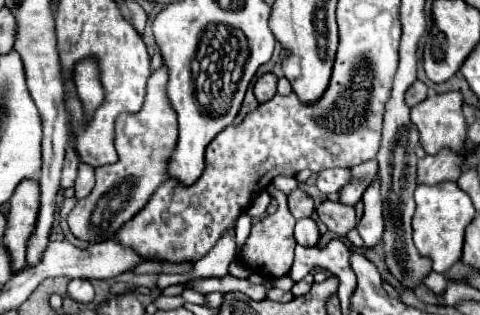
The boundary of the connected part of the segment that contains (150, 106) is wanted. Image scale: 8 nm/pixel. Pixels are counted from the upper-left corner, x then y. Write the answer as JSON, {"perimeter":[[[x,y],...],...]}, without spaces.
{"perimeter":[[[167,66],[157,68],[147,86],[147,96],[145,104],[137,114],[129,116],[119,116],[115,124],[115,148],[119,154],[119,160],[115,164],[99,166],[95,168],[95,188],[89,196],[81,198],[77,206],[71,210],[67,216],[71,232],[81,238],[81,240],[109,240],[115,236],[115,232],[123,226],[123,222],[131,220],[151,198],[151,194],[167,180],[167,168],[169,168],[169,158],[173,154],[173,146],[177,146],[177,114],[173,114],[173,106],[167,98]]]}

